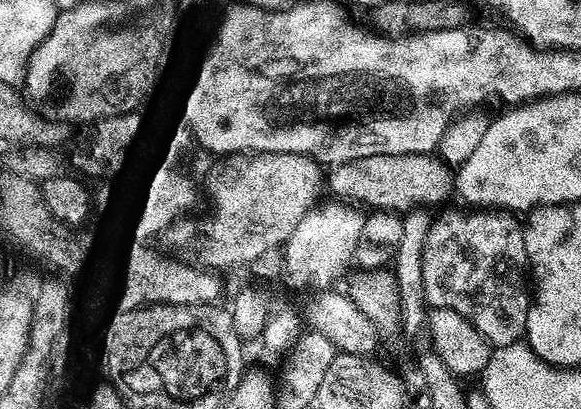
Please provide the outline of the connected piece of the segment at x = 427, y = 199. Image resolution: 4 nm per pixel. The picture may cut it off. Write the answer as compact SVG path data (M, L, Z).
M400 154L397 158L389 158L387 156L381 156L379 158L365 158L363 159L362 166L364 166L364 170L359 170L356 166L344 166L341 170L336 170L332 174L332 190L337 199L347 200L349 203L354 204L354 202L365 202L368 205L368 208L395 208L400 212L409 212L411 210L415 210L417 208L433 208L432 206L436 206L440 201L443 200L444 197L449 193L450 195L454 190L454 174L447 169L449 167L445 165L443 161L437 160L435 157L426 155L426 154Z

